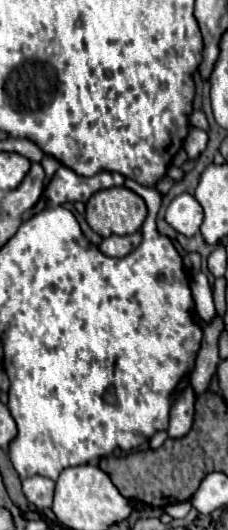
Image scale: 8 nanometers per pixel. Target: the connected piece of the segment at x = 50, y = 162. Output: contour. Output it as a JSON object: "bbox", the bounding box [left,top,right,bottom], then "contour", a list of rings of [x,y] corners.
{"bbox":[41,155,60,187],"contour":[[[44,155],[43,160],[41,161],[42,167],[45,171],[45,179],[44,179],[44,187],[48,182],[50,181],[50,178],[54,175],[54,172],[60,167],[60,162],[56,160],[53,156],[50,155]]]}

